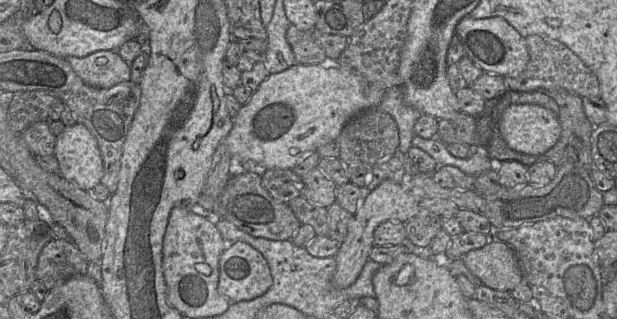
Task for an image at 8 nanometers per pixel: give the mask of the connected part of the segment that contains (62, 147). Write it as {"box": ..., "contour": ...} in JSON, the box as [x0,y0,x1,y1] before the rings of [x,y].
{"box":[54,123,104,190],"contour":[[[81,123],[65,126],[56,137],[54,155],[59,173],[77,187],[88,190],[104,175],[103,160],[96,138]]]}

